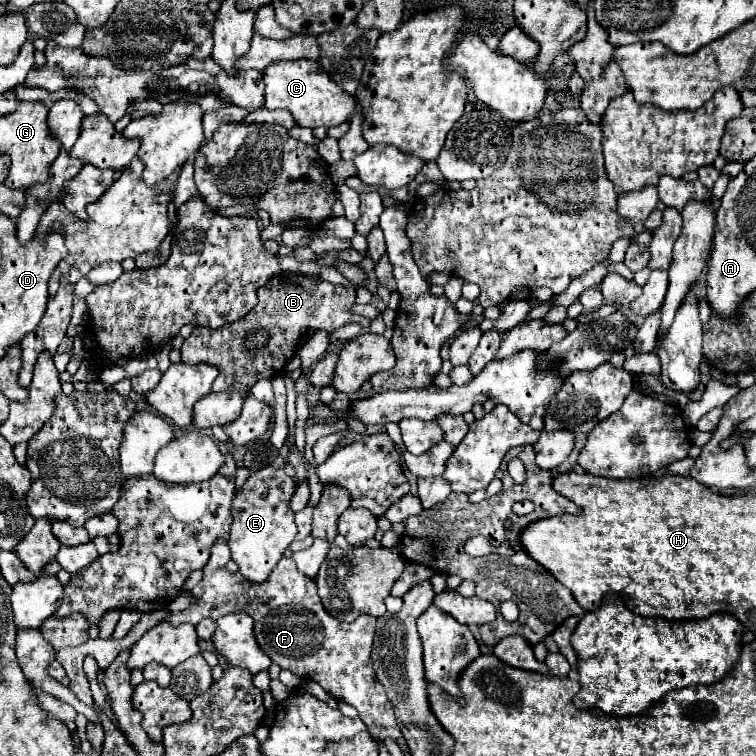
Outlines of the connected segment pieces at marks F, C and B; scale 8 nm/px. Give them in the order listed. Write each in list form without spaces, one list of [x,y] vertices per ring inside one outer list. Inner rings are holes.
[[[218,538],[212,546],[208,564],[204,566],[204,580],[192,590],[192,604],[178,614],[168,614],[166,618],[158,620],[158,624],[196,624],[202,618],[216,620],[228,612],[246,612],[254,618],[258,646],[270,656],[274,664],[278,664],[282,670],[290,670],[300,678],[318,682],[334,700],[352,704],[374,740],[402,736],[392,704],[388,702],[384,688],[376,686],[374,680],[376,674],[370,658],[376,630],[374,616],[362,614],[352,624],[344,624],[332,618],[320,602],[314,580],[296,574],[296,564],[292,558],[282,558],[264,586],[248,582],[240,572],[228,572],[226,562],[228,544],[224,538]]]
[[[292,60],[292,62],[274,62],[266,66],[262,72],[264,84],[266,84],[266,108],[268,110],[288,110],[294,116],[296,126],[338,126],[348,120],[348,116],[356,108],[354,96],[344,92],[330,76],[324,72],[324,68],[318,62],[312,60]]]
[[[300,272],[276,274],[274,278],[270,278],[270,282],[266,282],[262,288],[258,289],[257,295],[258,303],[248,316],[232,322],[230,326],[218,328],[218,330],[198,326],[184,340],[184,346],[180,348],[182,362],[186,362],[186,364],[204,362],[204,364],[216,366],[220,370],[212,392],[236,390],[242,394],[242,398],[246,398],[250,388],[260,378],[274,378],[278,372],[282,372],[286,368],[286,364],[290,362],[292,354],[298,350],[306,332],[310,332],[310,330],[334,332],[348,322],[358,322],[364,328],[368,328],[368,324],[370,324],[368,318],[348,310],[350,306],[354,306],[354,298],[356,298],[354,290],[334,286],[330,282],[310,278]],[[258,326],[264,326],[270,330],[270,334],[272,334],[270,344],[260,354],[254,354],[254,356],[244,354],[244,350],[240,350],[240,338],[244,338],[246,330],[252,330]]]

